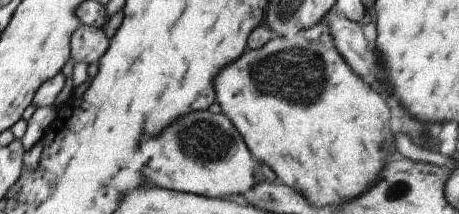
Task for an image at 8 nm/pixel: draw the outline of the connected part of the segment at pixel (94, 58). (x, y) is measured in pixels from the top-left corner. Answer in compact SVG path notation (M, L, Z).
M82 24L71 41L71 59L87 65L99 62L110 47L111 39L104 28Z

